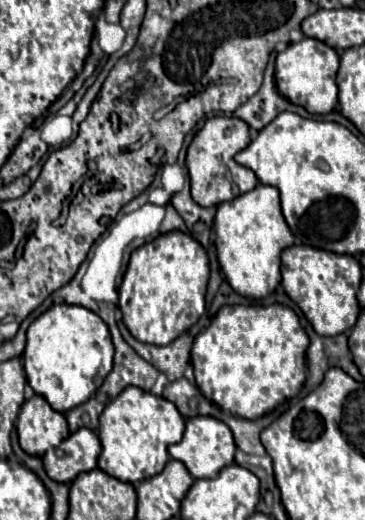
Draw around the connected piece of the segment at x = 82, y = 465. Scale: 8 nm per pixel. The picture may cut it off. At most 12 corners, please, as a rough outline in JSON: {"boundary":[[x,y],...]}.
{"boundary":[[78,429],[48,451],[44,469],[56,483],[70,485],[96,469],[100,439]]}

